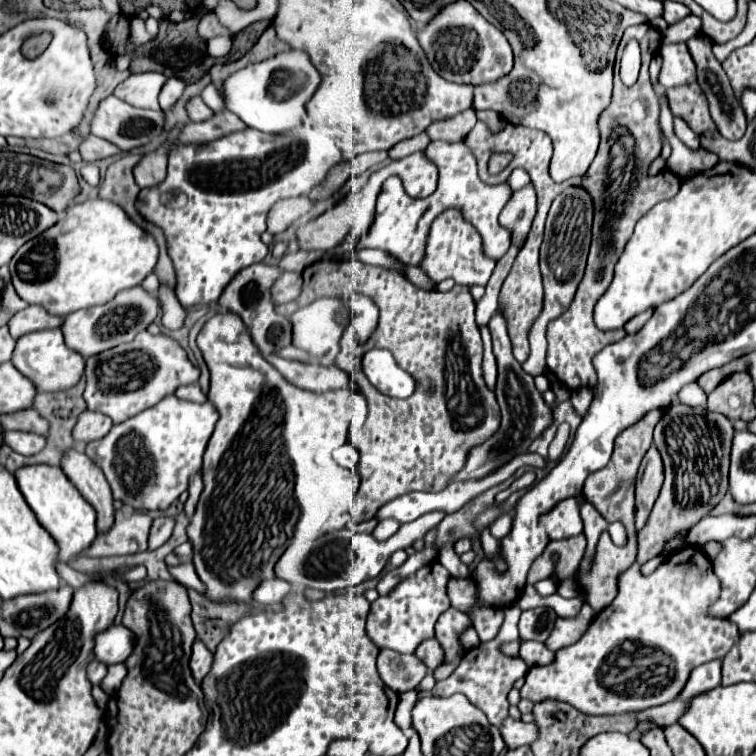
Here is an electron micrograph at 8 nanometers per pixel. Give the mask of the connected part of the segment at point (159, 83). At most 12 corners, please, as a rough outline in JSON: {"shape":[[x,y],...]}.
{"shape":[[138,73],[114,95],[122,101],[160,109],[158,95],[168,81],[162,73]]}

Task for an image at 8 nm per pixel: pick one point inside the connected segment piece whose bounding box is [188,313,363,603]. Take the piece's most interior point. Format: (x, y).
(269, 464)

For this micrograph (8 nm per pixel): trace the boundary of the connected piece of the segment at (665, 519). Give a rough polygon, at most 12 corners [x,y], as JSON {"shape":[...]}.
{"shape":[[676,403],[656,425],[666,479],[638,533],[660,555],[724,499],[728,417]]}

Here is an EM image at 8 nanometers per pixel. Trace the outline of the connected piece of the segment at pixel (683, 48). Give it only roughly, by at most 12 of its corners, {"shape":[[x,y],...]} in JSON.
{"shape":[[686,43],[660,47],[660,87],[696,81]]}

